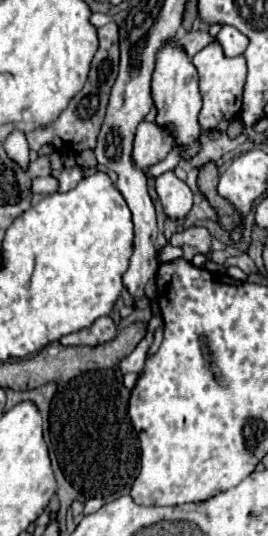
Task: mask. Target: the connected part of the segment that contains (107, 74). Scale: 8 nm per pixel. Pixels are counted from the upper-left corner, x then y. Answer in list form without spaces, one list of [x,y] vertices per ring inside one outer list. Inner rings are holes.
[[[108,22],[106,26],[102,26],[98,30],[98,38],[100,38],[100,46],[98,46],[98,52],[92,60],[92,68],[90,68],[90,74],[88,74],[88,80],[84,84],[84,88],[72,98],[70,106],[54,120],[54,124],[26,134],[30,150],[40,150],[44,144],[52,144],[58,152],[78,154],[84,148],[94,148],[96,146],[96,134],[98,134],[98,130],[102,126],[102,120],[106,116],[110,88],[112,88],[112,84],[118,76],[118,62],[120,62],[118,52],[120,50],[118,50],[118,26],[116,26],[116,22]],[[52,138],[60,138],[62,142],[52,142]]]

